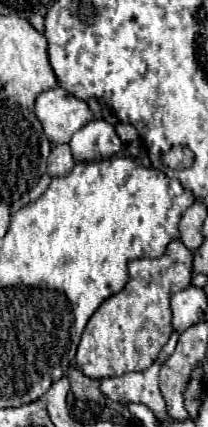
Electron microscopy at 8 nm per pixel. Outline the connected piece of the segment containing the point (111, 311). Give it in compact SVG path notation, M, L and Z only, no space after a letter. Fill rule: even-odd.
M172 241L162 257L134 259L128 263L128 271L130 281L126 287L96 309L82 333L76 365L92 379L146 371L158 359L172 333L170 299L174 293L186 289L192 279L192 253L182 241Z

